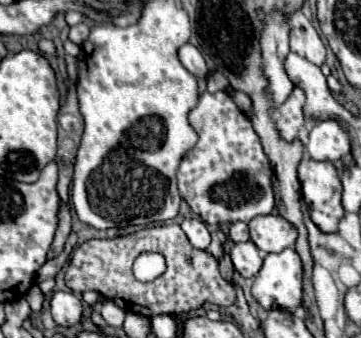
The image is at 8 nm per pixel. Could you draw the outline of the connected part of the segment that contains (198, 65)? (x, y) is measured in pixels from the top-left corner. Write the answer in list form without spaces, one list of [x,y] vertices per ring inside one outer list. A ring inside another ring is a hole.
[[[185,43],[185,45],[179,49],[179,61],[181,61],[183,67],[185,67],[189,73],[193,73],[195,77],[201,77],[201,79],[203,79],[203,77],[207,77],[207,73],[209,73],[201,51],[199,51],[195,45],[191,45],[191,43]]]

